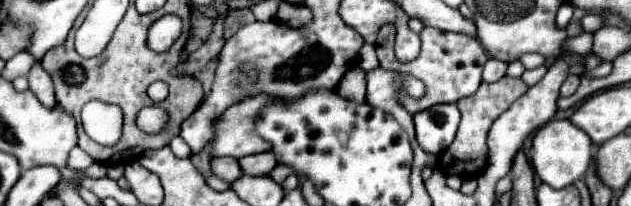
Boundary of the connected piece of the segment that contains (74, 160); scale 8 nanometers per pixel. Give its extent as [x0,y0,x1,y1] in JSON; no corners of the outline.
[67,147,93,171]

